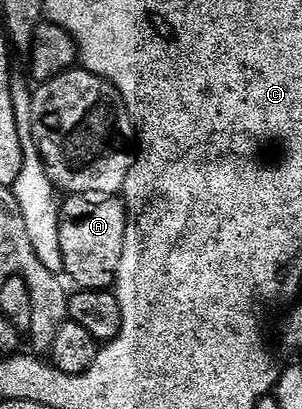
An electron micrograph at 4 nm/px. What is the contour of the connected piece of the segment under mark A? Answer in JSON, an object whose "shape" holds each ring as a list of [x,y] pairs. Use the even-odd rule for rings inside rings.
{"shape":[[[83,192],[70,194],[61,202],[58,230],[63,274],[69,282],[74,282],[77,290],[108,290],[116,283],[119,264],[123,260],[123,240],[127,236],[128,223],[129,211],[125,209],[124,201],[116,194]]]}

